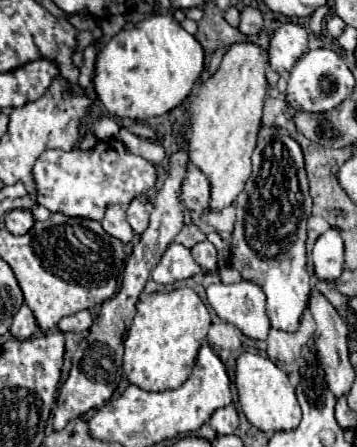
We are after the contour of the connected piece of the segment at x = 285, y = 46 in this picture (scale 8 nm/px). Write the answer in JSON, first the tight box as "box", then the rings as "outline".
{"box":[269,24,307,72],"outline":[[[283,24],[275,30],[269,44],[269,66],[275,72],[285,72],[307,52],[307,30],[297,24]]]}

